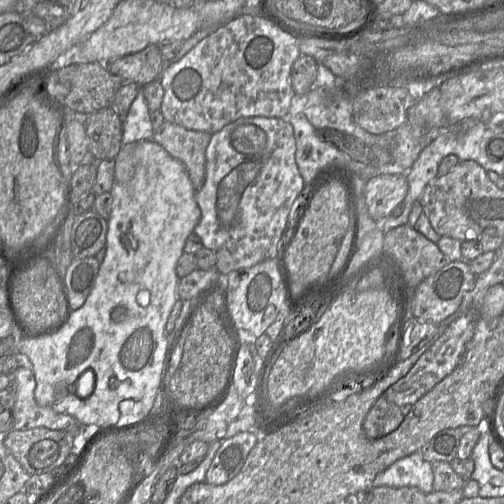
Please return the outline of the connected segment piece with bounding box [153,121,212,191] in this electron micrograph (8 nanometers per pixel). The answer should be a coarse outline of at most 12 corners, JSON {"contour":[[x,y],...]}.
{"contour":[[168,121],[155,142],[184,164],[196,191],[205,183],[208,132]]}

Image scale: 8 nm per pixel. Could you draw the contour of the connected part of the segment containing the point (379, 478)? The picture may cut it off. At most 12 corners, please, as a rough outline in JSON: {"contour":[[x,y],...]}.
{"contour":[[420,451],[377,474],[373,487],[434,491],[431,463]]}

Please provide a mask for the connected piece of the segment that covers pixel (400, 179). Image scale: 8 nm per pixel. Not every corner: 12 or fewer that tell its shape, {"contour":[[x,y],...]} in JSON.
{"contour":[[406,173],[369,179],[364,198],[370,217],[384,220],[407,191]]}

